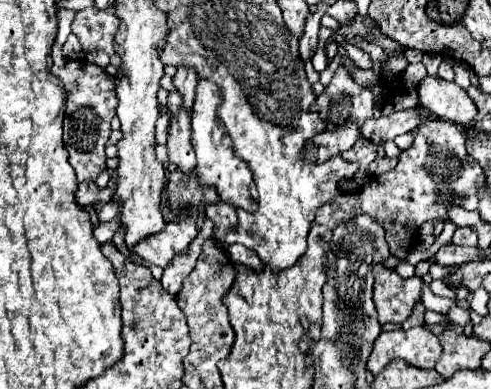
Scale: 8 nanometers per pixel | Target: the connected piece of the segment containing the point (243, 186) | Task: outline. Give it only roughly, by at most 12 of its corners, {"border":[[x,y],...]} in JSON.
{"border":[[198,81],[192,145],[200,187],[256,213],[252,173],[216,115],[220,91]]}

